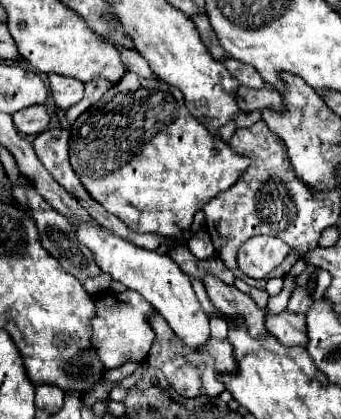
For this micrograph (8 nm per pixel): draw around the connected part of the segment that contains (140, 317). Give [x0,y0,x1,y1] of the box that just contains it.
[91,289,155,369]

